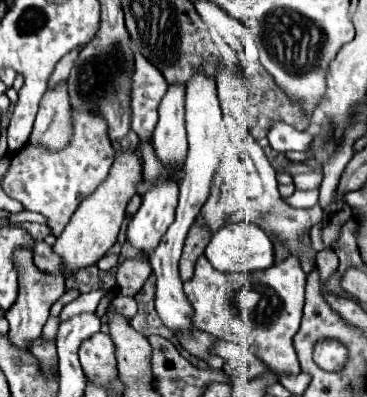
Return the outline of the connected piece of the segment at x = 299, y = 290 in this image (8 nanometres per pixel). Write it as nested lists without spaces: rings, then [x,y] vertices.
[[[200,256],[194,268],[194,276],[184,284],[184,292],[188,300],[194,306],[194,322],[202,332],[210,332],[212,336],[228,342],[242,342],[242,332],[246,334],[246,344],[256,354],[268,368],[272,368],[274,374],[296,374],[300,372],[300,364],[294,352],[294,334],[300,328],[302,320],[302,306],[304,306],[304,286],[306,286],[306,276],[302,272],[302,266],[298,264],[298,258],[288,256],[288,260],[274,264],[272,268],[250,272],[250,274],[224,274],[212,268],[206,256]]]

